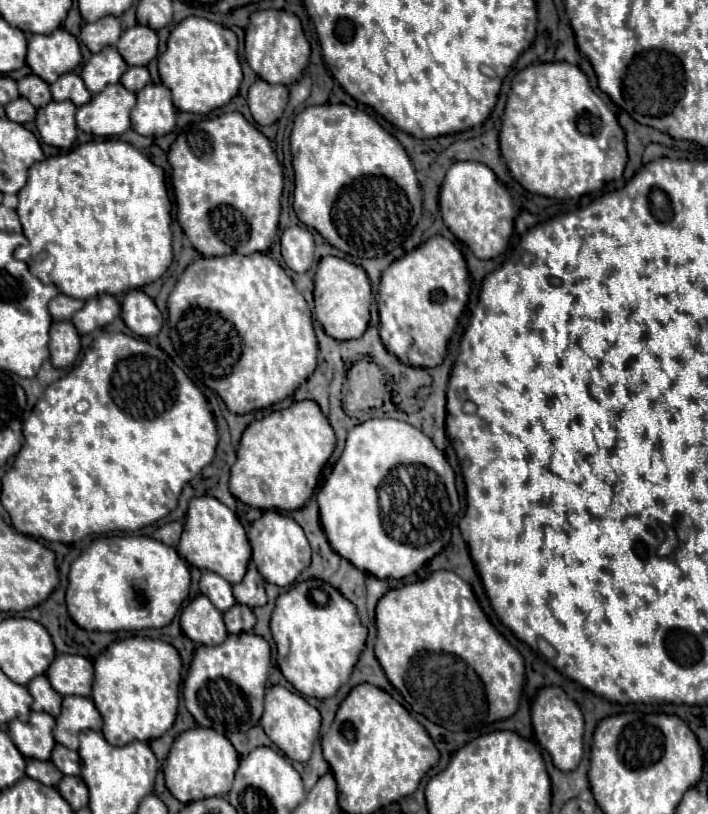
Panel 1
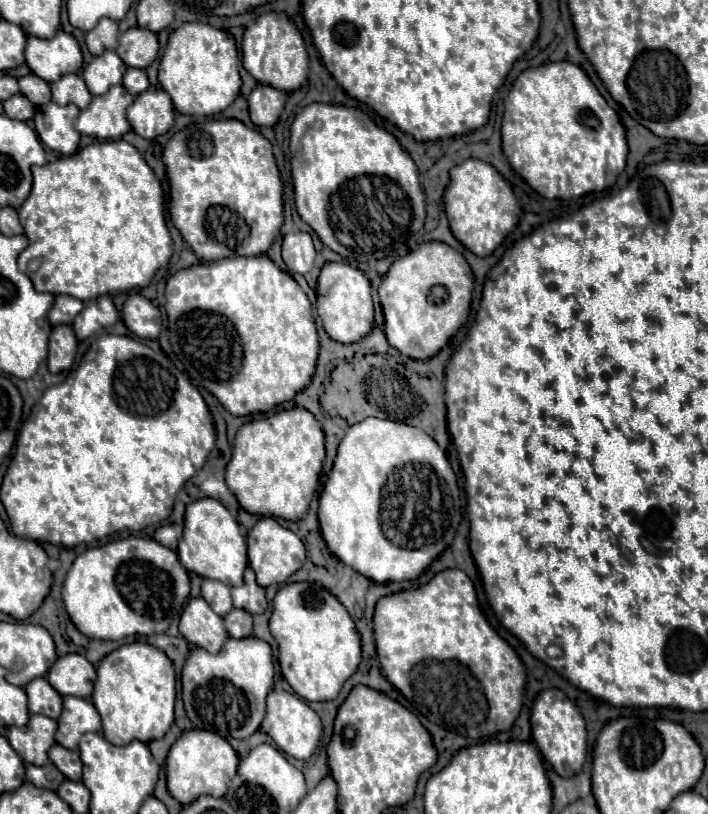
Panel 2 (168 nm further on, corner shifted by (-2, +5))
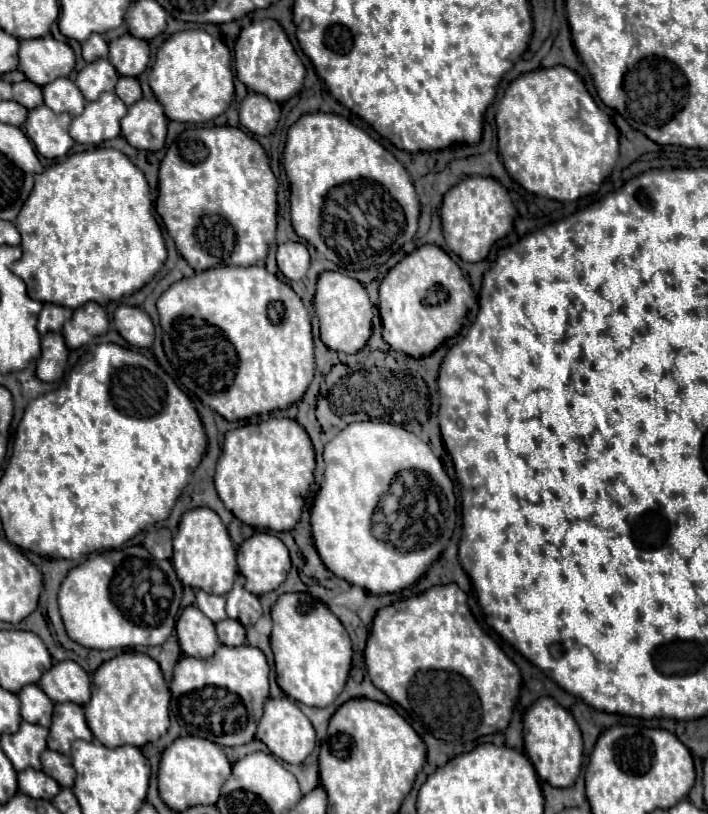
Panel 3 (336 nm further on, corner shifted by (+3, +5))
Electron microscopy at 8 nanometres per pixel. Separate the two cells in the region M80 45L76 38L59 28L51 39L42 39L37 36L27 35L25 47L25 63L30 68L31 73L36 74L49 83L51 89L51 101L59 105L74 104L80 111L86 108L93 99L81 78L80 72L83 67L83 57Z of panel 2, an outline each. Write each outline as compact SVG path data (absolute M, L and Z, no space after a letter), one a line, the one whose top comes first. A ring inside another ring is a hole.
M59 28L57 33L51 39L42 39L37 36L27 35L25 47L25 63L30 68L31 73L36 74L38 78L42 78L48 83L65 76L65 74L73 74L82 72L83 57L80 45L76 38L71 34L64 32Z
M80 73L65 74L49 85L51 101L54 101L55 104L74 104L82 111L93 99Z

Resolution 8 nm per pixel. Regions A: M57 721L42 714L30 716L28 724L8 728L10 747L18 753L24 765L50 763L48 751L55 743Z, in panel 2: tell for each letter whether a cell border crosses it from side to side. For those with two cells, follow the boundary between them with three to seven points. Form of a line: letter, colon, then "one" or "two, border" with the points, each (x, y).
A: one

